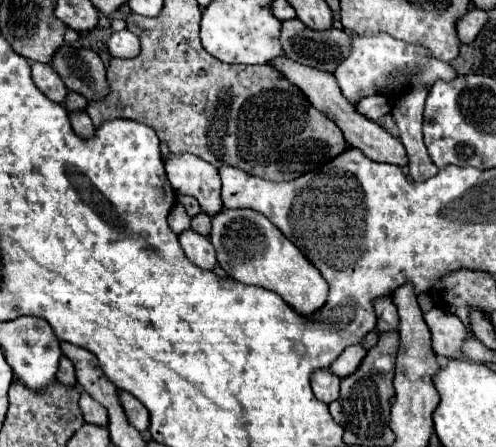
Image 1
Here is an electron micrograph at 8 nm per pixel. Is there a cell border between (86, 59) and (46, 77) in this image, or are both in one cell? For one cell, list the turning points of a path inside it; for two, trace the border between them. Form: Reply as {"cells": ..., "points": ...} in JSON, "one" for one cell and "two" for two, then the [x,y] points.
{"cells":"two","points":[[51,63],[52,68],[58,73],[58,76],[62,78],[64,84],[66,85],[66,88],[69,91]]}

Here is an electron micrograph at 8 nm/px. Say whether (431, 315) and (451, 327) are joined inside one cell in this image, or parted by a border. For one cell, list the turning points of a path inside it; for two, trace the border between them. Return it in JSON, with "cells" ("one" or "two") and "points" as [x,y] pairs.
{"cells":"one","points":[[440,324]]}

